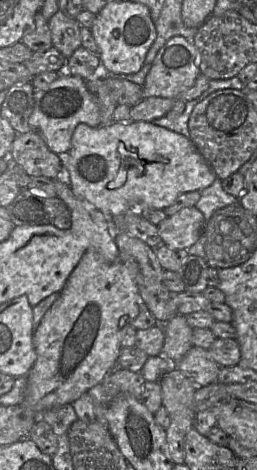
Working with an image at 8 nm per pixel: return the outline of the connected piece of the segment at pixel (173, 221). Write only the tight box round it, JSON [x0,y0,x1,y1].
[156,206,205,249]

